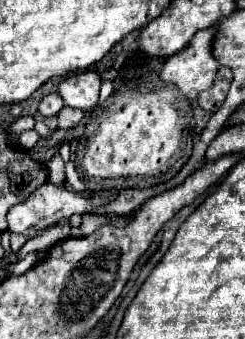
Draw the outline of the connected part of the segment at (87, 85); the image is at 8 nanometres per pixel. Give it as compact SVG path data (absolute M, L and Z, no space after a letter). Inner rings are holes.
M85 70L81 74L61 80L57 92L63 98L65 106L91 110L99 100L99 88L101 88L99 74L93 70Z

